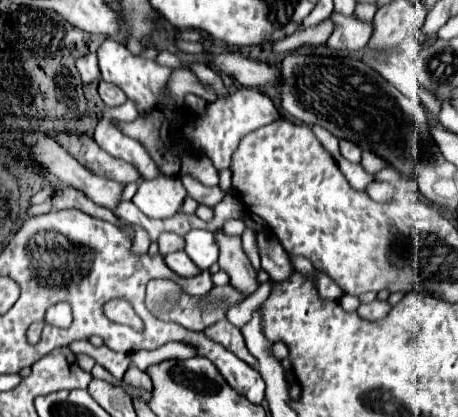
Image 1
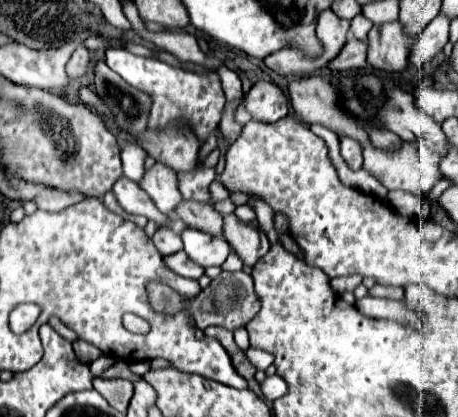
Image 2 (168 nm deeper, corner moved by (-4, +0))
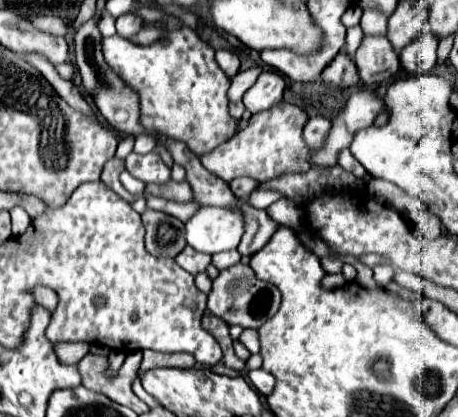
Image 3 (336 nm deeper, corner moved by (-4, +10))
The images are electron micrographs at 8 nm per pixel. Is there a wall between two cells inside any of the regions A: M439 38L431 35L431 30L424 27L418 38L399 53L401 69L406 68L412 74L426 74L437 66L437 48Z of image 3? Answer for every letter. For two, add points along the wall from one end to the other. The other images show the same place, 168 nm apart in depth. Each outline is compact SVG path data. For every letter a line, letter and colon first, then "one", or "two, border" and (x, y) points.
A: one

